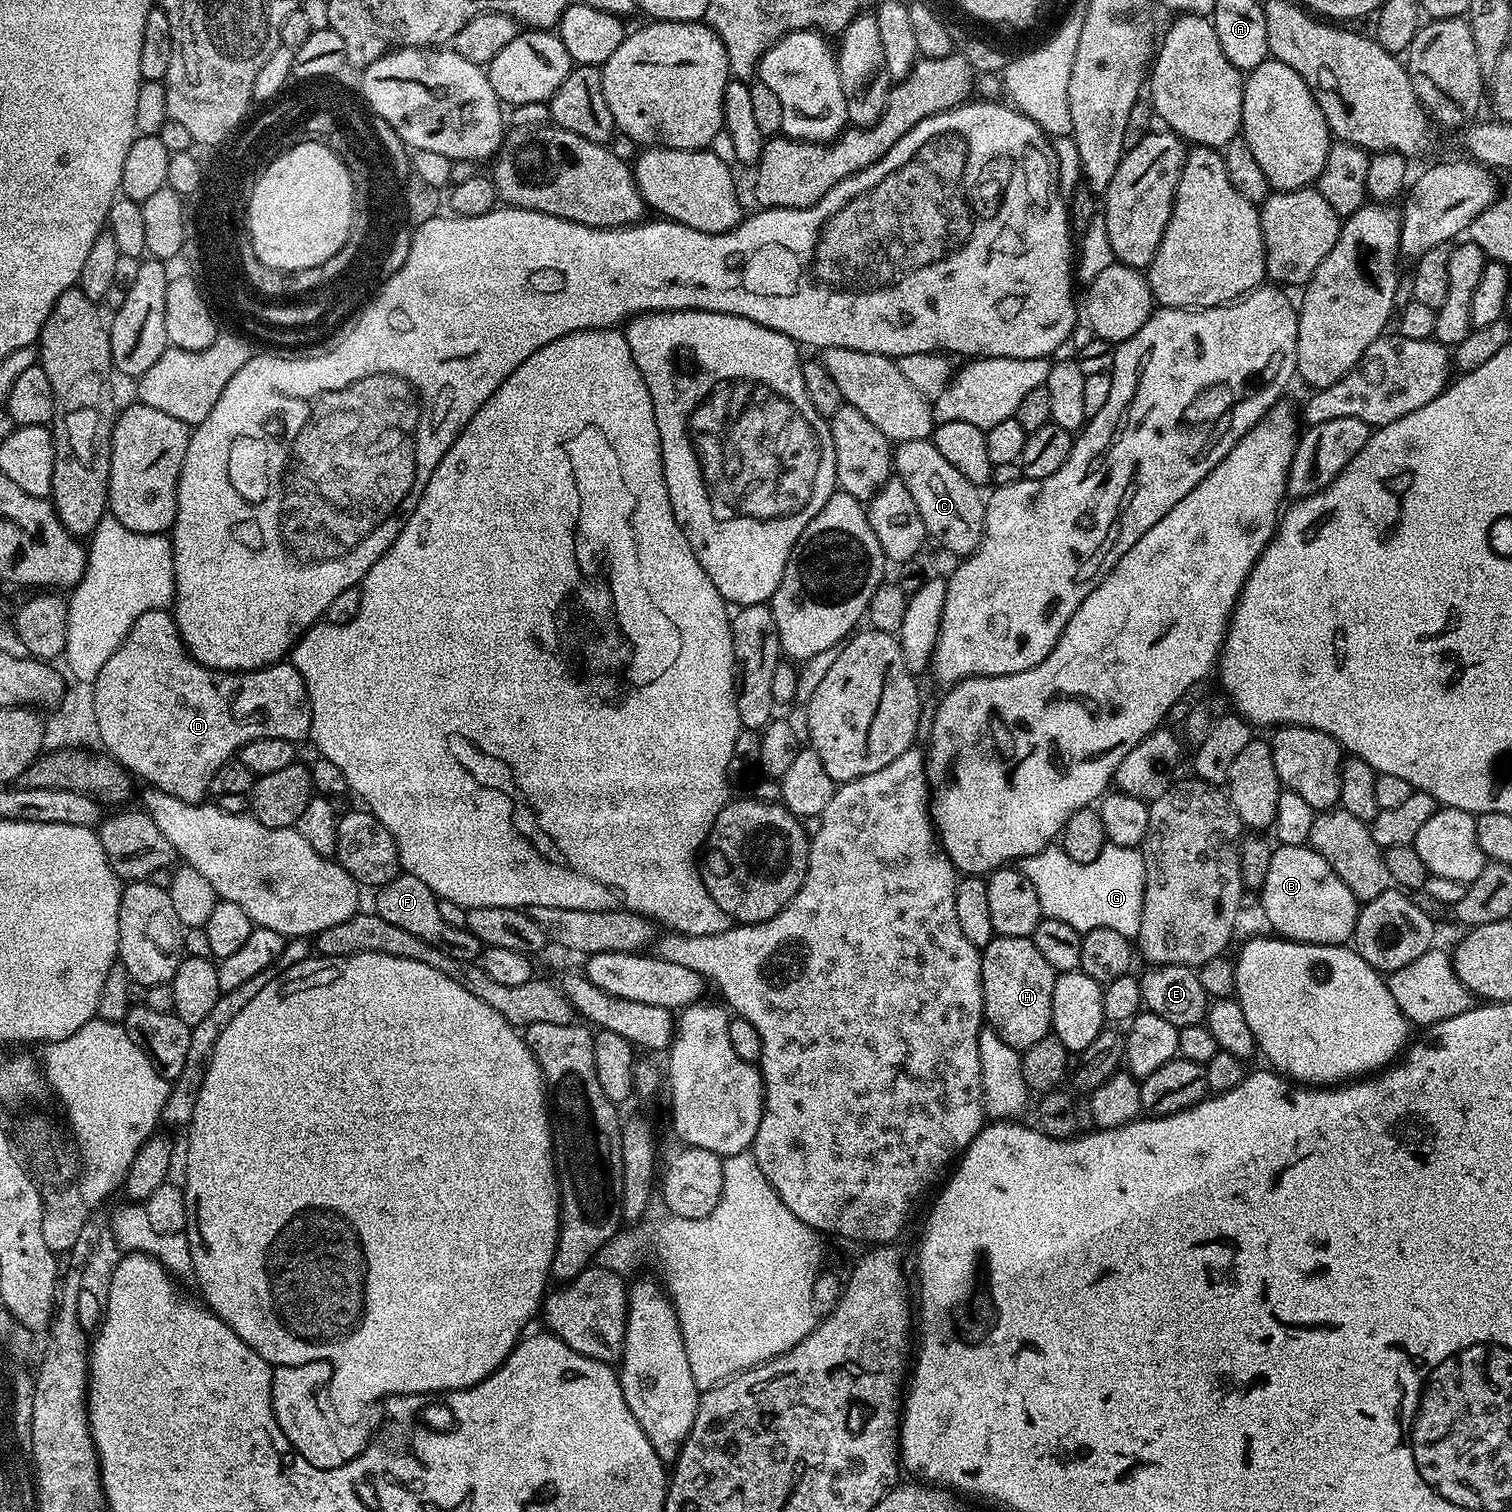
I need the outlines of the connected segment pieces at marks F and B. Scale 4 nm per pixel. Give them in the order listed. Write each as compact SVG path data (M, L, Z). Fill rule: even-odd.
M407 874L398 875L375 889L374 896L374 911L377 916L386 918L386 922L407 930L414 934L414 938L422 938L422 942L434 946L434 950L442 950L442 954L450 954L450 958L458 958L465 962L479 961L482 951L480 940L474 938L474 934L470 934L467 928L450 926L442 918L441 911L438 910L438 898L430 890L430 886L422 882L422 878L414 878Z
M1303 844L1273 847L1270 871L1266 874L1258 899L1264 907L1269 926L1276 931L1273 933L1286 940L1297 940L1300 944L1347 945L1361 910L1350 888L1342 882L1326 858Z

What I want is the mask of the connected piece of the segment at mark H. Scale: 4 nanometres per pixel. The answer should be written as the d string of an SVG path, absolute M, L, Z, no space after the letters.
M998 936L981 951L984 1019L1006 1042L1023 1050L1034 1046L1038 1038L1052 1032L1052 995L1058 973L1042 958L1034 941L1026 936Z

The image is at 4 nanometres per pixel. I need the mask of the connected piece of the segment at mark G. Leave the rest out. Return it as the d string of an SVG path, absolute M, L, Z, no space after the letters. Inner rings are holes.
M1105 844L1102 854L1094 858L1094 862L1079 864L1065 854L1059 846L1049 846L1038 854L1026 856L1022 861L1022 871L1034 885L1038 894L1040 911L1045 917L1069 923L1078 933L1105 928L1118 930L1118 934L1129 938L1139 937L1140 915L1144 901L1144 853L1140 848L1119 848L1113 844Z

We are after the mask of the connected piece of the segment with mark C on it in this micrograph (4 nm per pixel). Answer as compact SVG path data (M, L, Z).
M931 439L906 441L897 443L894 448L894 472L898 479L910 490L910 498L914 498L914 506L918 506L918 514L922 514L922 522L926 526L928 536L936 539L948 552L953 552L956 558L971 556L980 545L980 539L984 536L984 506L985 497L980 497L981 489L971 484L932 444Z

